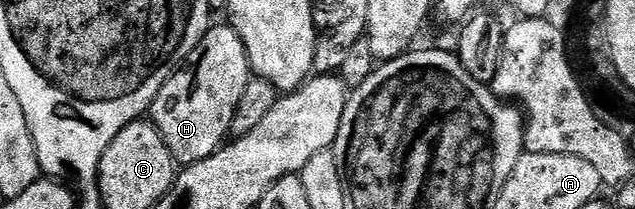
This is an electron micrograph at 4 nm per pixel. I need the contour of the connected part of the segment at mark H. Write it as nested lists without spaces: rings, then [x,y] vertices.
[[[229,25],[211,26],[185,66],[162,86],[148,112],[175,164],[199,163],[222,150],[234,126],[240,97],[244,97],[251,78],[244,41]]]

